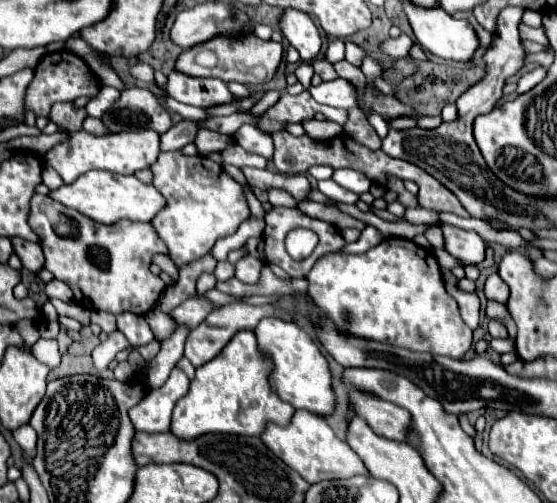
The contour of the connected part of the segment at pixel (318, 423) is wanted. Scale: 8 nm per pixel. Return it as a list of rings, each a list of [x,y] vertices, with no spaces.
[[[296,410],[288,426],[282,428],[276,424],[268,424],[260,438],[276,456],[280,456],[280,460],[284,460],[292,470],[304,476],[308,484],[316,484],[322,480],[334,480],[334,478],[370,476],[362,458],[346,442],[336,438],[336,434],[330,430],[326,420],[318,414]]]

